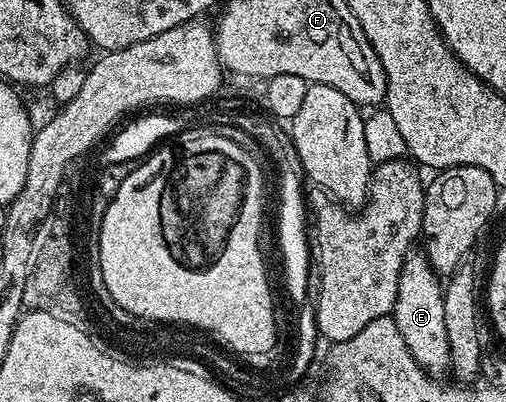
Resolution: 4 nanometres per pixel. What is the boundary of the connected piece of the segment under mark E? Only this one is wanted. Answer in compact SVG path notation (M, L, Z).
M412 251L407 254L401 267L401 283L397 283L397 303L393 310L393 320L413 359L417 359L422 369L432 375L443 375L439 374L443 372L446 374L451 367L449 335L445 333L444 288L444 282L431 266L426 252Z

